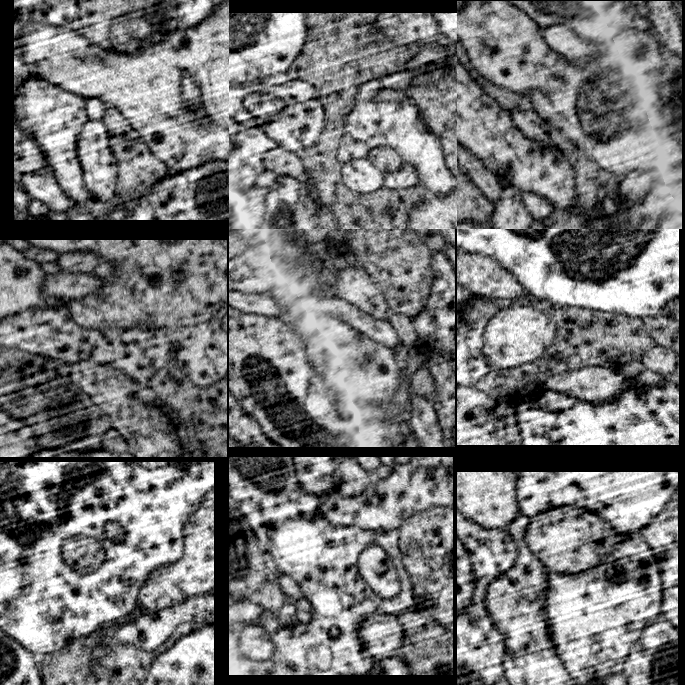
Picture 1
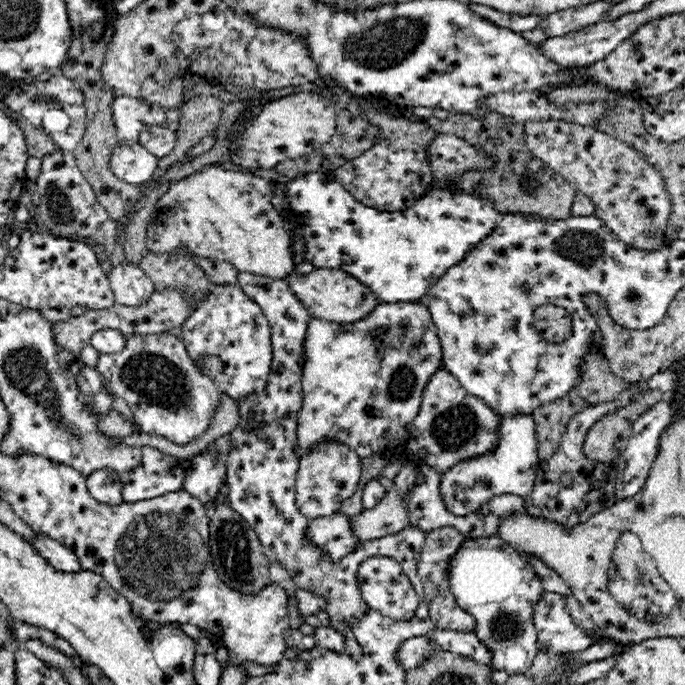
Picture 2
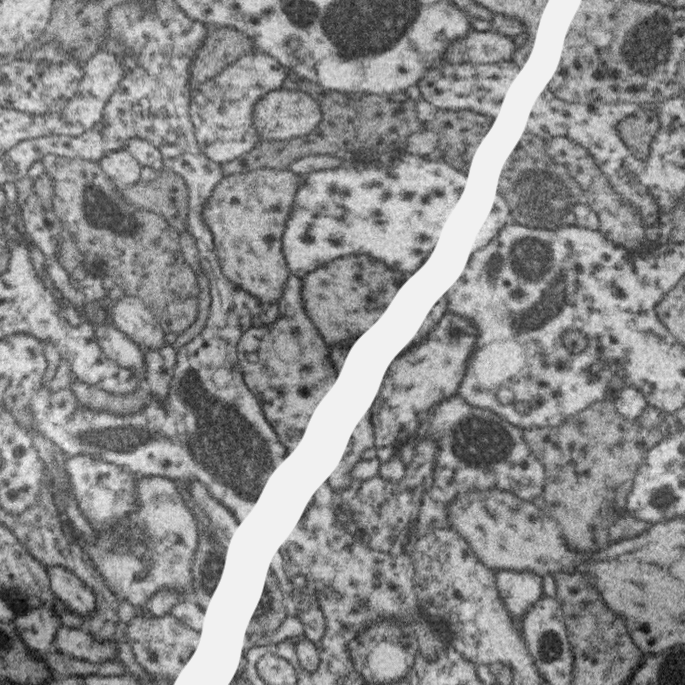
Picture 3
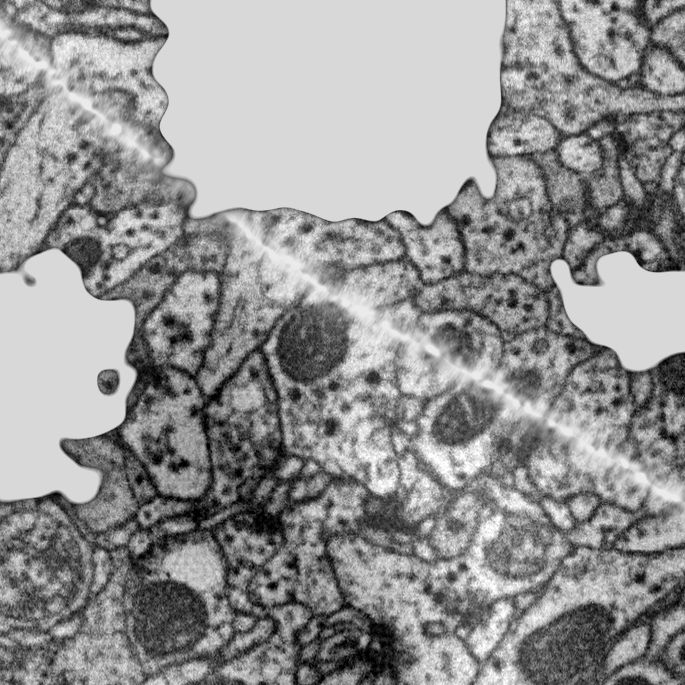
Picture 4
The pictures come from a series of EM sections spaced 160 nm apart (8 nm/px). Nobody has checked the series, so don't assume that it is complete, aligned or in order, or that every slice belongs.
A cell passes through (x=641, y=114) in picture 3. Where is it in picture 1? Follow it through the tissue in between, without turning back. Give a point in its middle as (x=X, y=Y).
(x=218, y=417)

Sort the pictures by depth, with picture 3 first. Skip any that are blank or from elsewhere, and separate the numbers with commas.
3, 1, 2, 4

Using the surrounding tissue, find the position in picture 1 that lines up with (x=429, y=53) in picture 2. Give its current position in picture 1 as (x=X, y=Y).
(x=648, y=263)

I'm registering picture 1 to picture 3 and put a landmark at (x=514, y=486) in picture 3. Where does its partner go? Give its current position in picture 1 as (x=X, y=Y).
(x=51, y=6)

